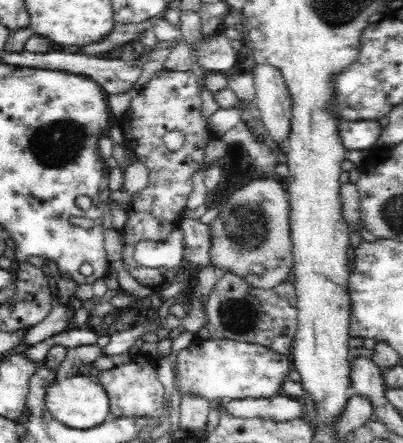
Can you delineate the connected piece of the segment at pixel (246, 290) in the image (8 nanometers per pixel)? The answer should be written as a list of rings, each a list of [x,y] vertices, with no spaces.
[[[234,273],[219,274],[205,300],[208,320],[222,339],[252,341],[290,356],[297,330],[297,296],[295,285],[288,279],[269,289],[252,287]]]

